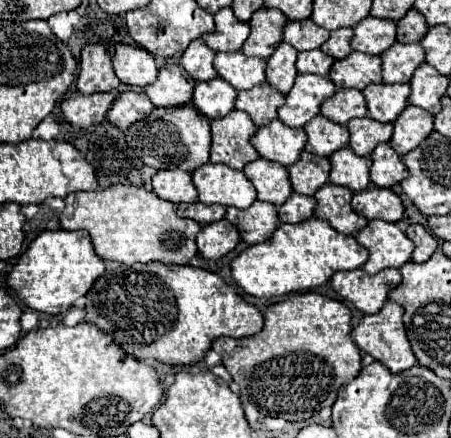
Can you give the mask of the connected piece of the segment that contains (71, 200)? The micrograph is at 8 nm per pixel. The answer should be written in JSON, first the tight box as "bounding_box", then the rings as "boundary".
{"bounding_box":[59,185,201,265],"boundary":[[[109,185],[97,191],[77,191],[63,199],[65,209],[59,215],[61,229],[83,229],[91,235],[95,253],[105,261],[125,265],[133,263],[177,263],[185,265],[197,255],[195,235],[201,225],[193,219],[183,219],[175,213],[175,203],[159,199],[153,191],[135,185]]]}

